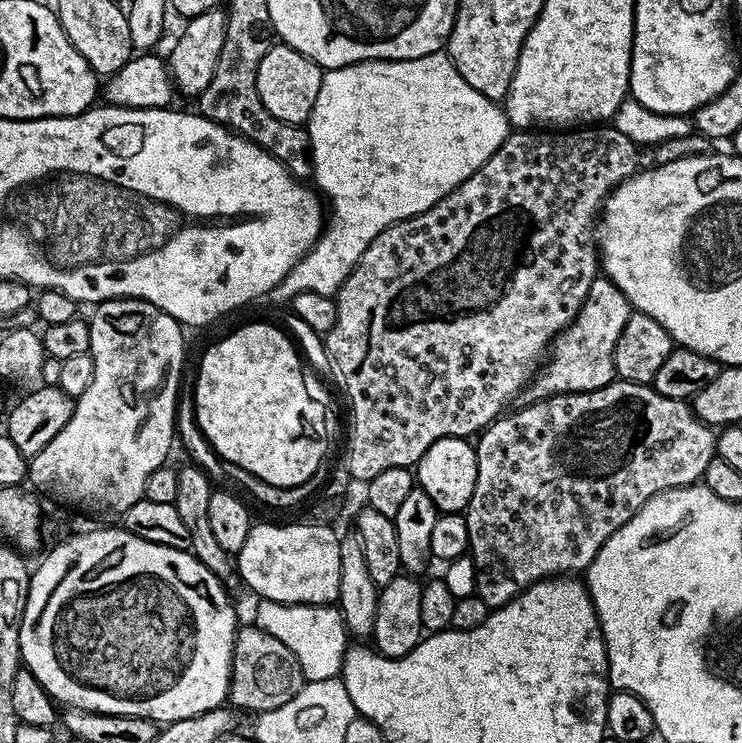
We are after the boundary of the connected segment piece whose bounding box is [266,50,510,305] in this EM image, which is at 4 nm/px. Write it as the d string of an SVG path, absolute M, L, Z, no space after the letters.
M444 50L413 60L364 60L361 64L347 64L341 68L327 69L322 78L322 86L318 90L318 98L314 102L314 110L308 115L306 127L312 157L314 184L325 197L329 196L326 204L330 209L330 215L327 217L326 227L316 240L314 247L292 267L290 272L286 274L286 278L282 278L282 282L278 282L278 286L274 286L274 290L268 292L267 303L287 305L295 296L306 292L335 297L342 282L352 273L352 267L360 261L366 246L375 236L382 234L382 230L386 230L398 220L405 220L414 214L422 214L426 210L430 210L430 206L434 206L434 202L438 202L443 196L454 191L462 182L466 182L466 178L470 178L470 174L474 174L474 170L481 168L499 150L510 131L507 112L502 110L497 101L478 94L478 90L474 90L474 86L470 86L470 82L466 82L466 78L462 78L462 74L458 74L454 62Z

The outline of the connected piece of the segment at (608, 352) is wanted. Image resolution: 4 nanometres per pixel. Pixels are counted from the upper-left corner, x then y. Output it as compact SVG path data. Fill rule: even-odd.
M598 278L593 282L580 312L568 323L568 327L553 339L546 366L537 371L526 389L527 399L544 400L547 396L567 392L589 392L617 379L614 346L618 342L618 334L622 334L622 326L626 326L629 311L626 294L622 294L622 290L618 290L612 280Z

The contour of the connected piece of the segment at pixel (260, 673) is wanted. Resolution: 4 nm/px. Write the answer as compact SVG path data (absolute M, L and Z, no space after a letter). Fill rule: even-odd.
M257 626L237 627L227 699L233 709L241 708L244 712L252 712L251 714L278 710L278 706L286 706L286 702L290 702L290 698L302 690L304 683L306 681L298 658L278 638Z

